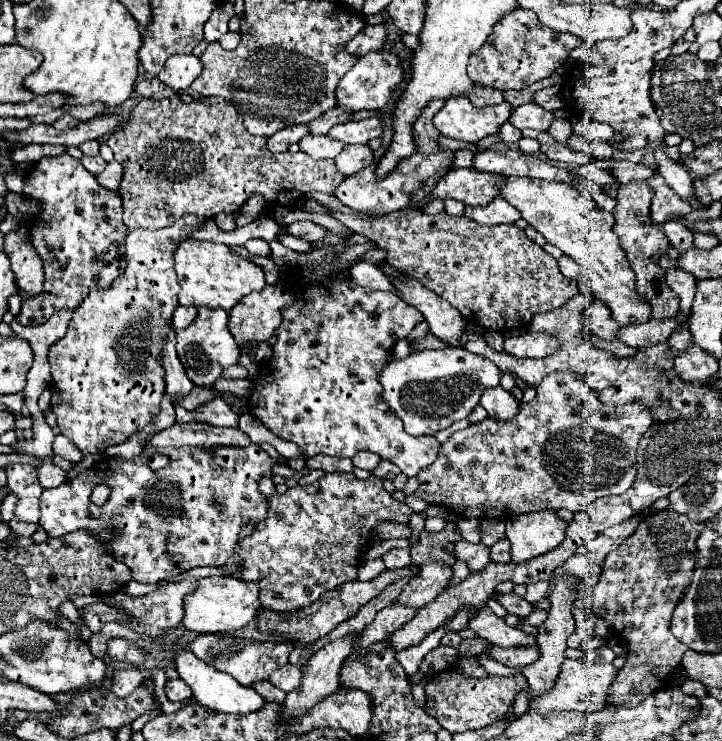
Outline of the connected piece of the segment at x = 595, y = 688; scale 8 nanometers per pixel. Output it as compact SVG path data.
M565 660L563 672L555 682L555 688L547 696L539 696L535 704L529 704L535 712L555 712L555 710L579 710L579 712L593 712L603 708L607 700L607 690L615 682L617 670L613 664L587 664L583 660Z

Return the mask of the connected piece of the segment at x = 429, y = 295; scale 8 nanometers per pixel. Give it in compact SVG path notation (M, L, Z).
M391 278L391 280L397 288L397 294L405 302L413 304L423 312L433 336L447 342L451 348L461 346L461 332L465 330L467 322L463 320L461 312L457 312L457 308L453 308L445 298L427 290L415 278L409 278L409 282L401 282L397 278Z

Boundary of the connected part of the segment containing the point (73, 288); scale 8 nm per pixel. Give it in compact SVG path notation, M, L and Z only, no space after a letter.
M69 154L53 156L53 158L41 158L31 172L25 176L25 188L23 194L39 204L39 212L31 220L31 242L35 242L35 248L39 256L43 256L45 262L45 284L43 292L31 300L23 300L23 308L19 312L19 322L25 326L43 324L51 312L59 308L77 308L83 300L83 296L95 288L107 288L111 282L125 272L125 232L127 226L123 224L123 210L121 210L121 196L119 192L111 192L97 184L95 176L83 168L79 160L75 160Z

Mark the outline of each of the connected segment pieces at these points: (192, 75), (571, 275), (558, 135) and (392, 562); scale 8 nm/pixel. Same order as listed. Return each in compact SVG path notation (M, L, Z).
M175 54L165 62L163 72L159 72L159 80L175 90L187 90L201 70L201 58L195 54Z
M563 256L563 258L559 260L559 270L561 270L561 274L563 274L565 278L569 278L569 280L577 280L577 278L579 278L579 266L575 264L575 260L571 260L571 258L567 258L567 256Z
M555 118L555 124L551 124L551 130L547 130L557 142L561 142L561 144L565 144L565 146L569 146L567 142L569 142L569 138L573 136L573 128L571 128L571 124L567 122L567 120L557 120Z
M399 548L399 550L389 550L385 556L383 556L383 562L387 568L403 568L403 566L409 566L411 564L411 556L409 556L409 550L407 548Z

